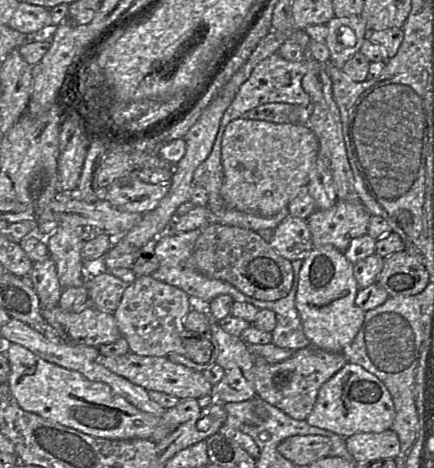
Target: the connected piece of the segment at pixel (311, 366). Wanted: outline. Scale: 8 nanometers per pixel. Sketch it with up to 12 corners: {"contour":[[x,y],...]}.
{"contour":[[309,345],[256,360],[257,398],[306,420],[321,386],[347,361]]}

